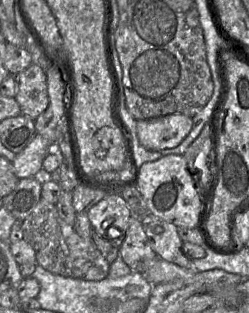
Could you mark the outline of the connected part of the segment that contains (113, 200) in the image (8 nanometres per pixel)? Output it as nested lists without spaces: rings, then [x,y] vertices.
[[[120,193],[108,194],[104,199],[87,211],[92,228],[106,238],[107,228],[115,226],[121,235],[115,239],[108,239],[114,246],[120,247],[129,227],[132,212]]]

